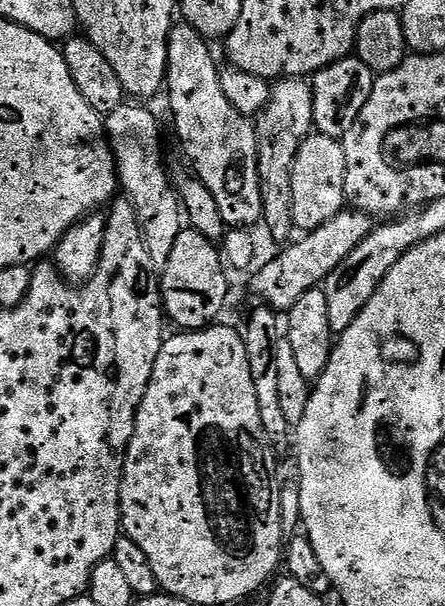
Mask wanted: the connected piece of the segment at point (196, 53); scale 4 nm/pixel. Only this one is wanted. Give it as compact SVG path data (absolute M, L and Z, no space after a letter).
M184 22L174 23L173 29L169 31L164 86L167 96L169 92L169 112L173 115L173 128L181 139L181 148L189 155L188 163L197 179L207 186L207 190L211 190L223 222L230 229L253 230L256 224L258 227L262 223L263 214L257 169L257 129L250 117L239 114L239 110L235 110L235 106L227 102L227 94L223 94L221 85L222 69L217 68L217 60L209 48L212 48L210 41L201 36L199 30Z

